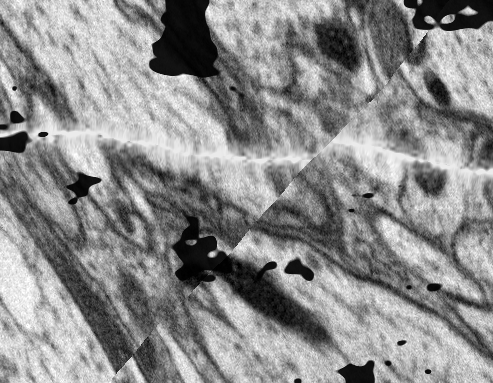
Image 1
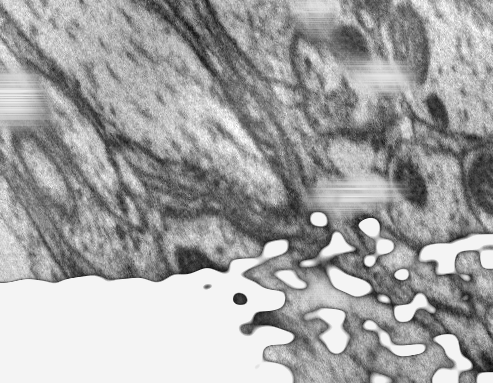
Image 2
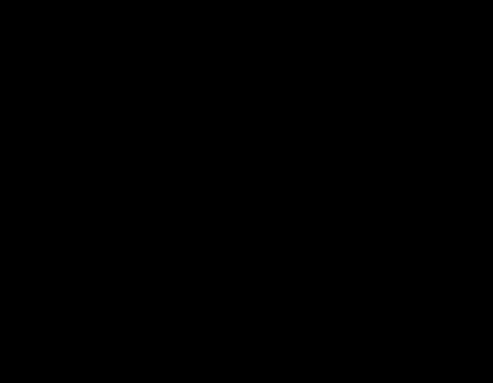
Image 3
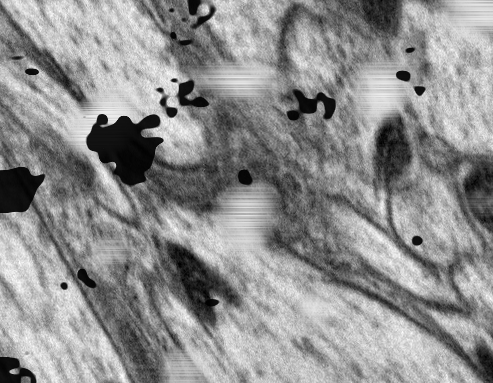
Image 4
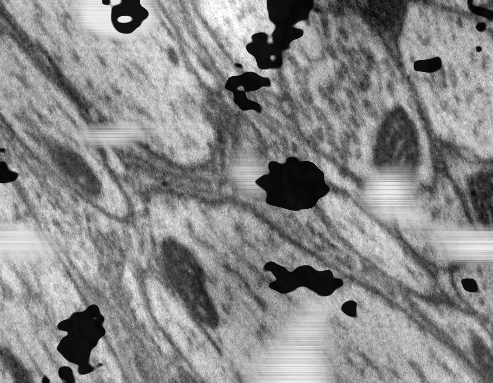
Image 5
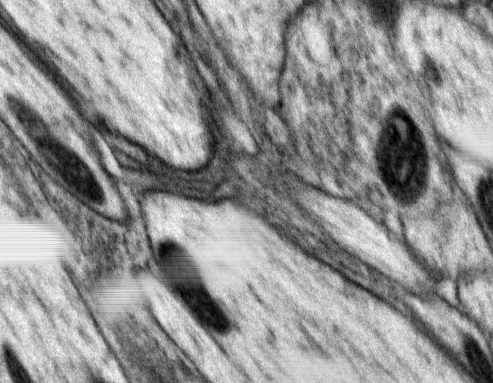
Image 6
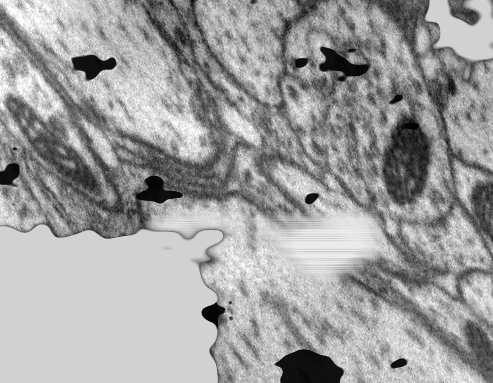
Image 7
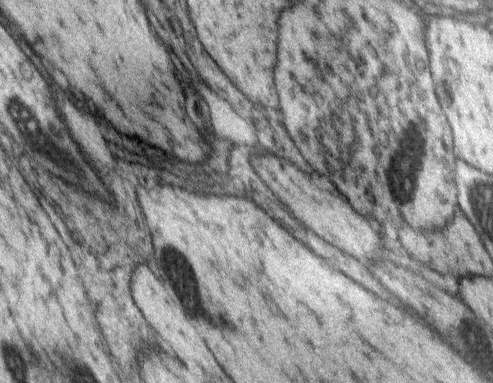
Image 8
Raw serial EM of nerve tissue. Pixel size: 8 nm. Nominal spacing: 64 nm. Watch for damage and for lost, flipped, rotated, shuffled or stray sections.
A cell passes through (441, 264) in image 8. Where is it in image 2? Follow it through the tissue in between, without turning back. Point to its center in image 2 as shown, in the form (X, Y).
(429, 203)

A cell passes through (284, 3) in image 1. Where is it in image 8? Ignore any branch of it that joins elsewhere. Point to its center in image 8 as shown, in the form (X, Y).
(235, 20)

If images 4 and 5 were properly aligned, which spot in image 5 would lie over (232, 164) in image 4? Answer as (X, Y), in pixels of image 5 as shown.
(238, 160)

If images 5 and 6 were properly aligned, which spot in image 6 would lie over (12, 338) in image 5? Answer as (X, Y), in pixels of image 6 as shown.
(9, 336)

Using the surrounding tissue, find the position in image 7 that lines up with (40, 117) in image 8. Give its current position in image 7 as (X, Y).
(46, 121)

